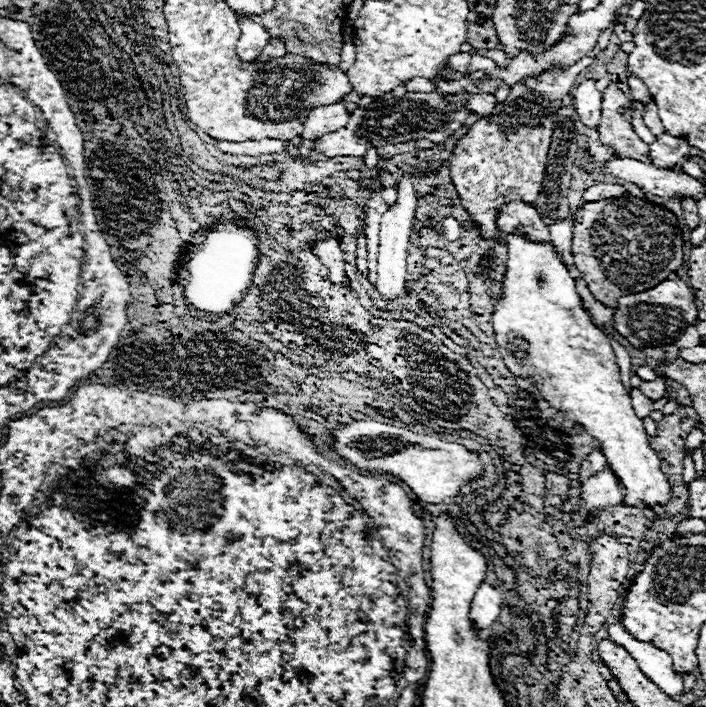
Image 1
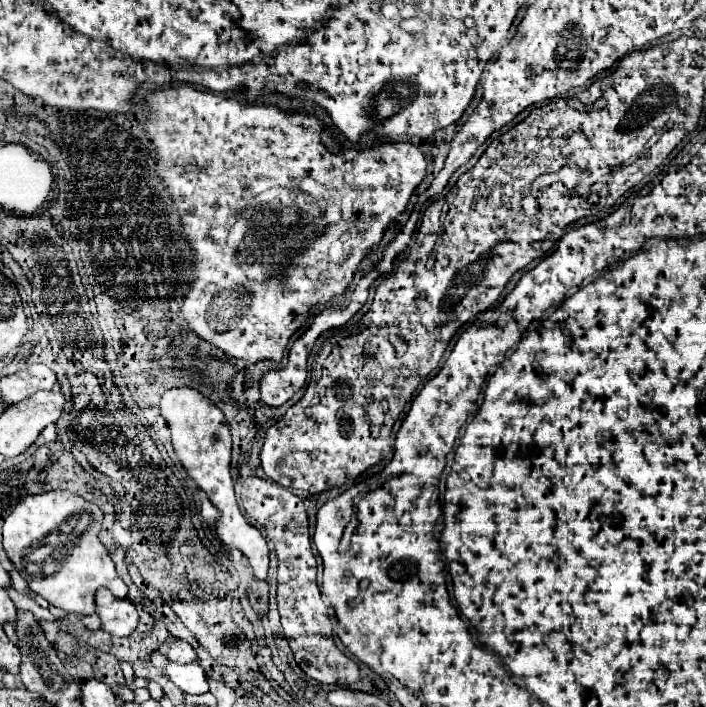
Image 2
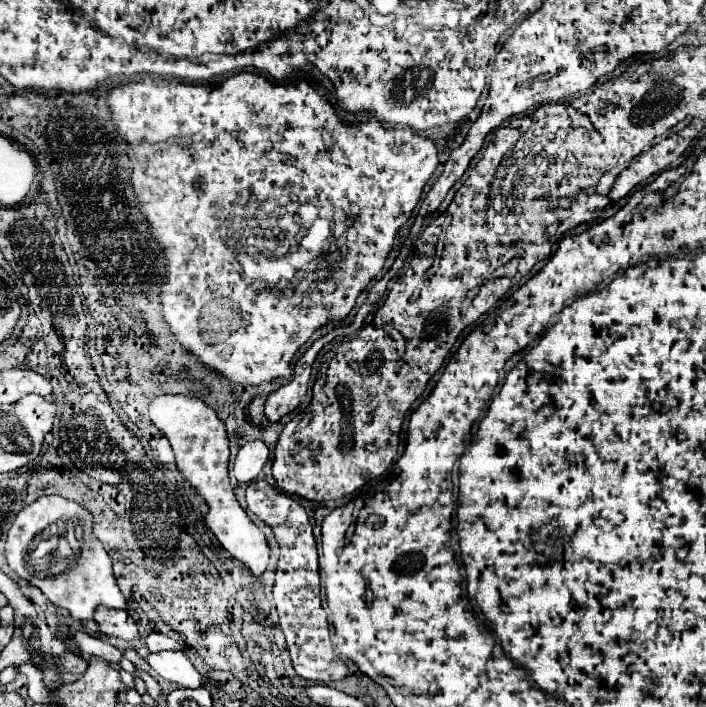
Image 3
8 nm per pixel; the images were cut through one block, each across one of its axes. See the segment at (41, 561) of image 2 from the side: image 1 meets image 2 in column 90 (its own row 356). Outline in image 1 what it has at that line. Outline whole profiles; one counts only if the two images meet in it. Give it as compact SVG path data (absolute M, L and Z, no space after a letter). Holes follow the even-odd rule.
M508 234L506 244L508 262L502 298L492 314L492 326L508 370L522 378L530 376L552 408L582 424L600 442L608 466L626 486L626 506L638 506L638 502L646 508L668 504L672 500L670 480L662 472L644 422L636 416L630 396L620 382L608 338L590 322L580 304L574 278L562 260L558 260L552 246L532 244L520 234ZM538 276L544 278L544 284L538 282ZM514 338L524 338L528 344L510 342Z

